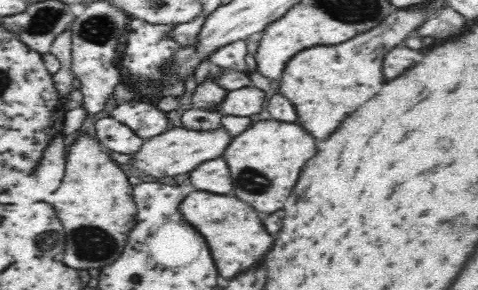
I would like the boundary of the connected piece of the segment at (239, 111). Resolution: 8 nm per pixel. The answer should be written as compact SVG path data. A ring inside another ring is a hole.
M257 87L240 88L228 92L228 98L222 105L222 114L230 116L248 116L261 112L264 106L265 92Z

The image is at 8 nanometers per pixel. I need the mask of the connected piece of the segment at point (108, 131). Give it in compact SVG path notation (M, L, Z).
M111 116L97 120L95 126L98 140L108 151L130 155L144 146L145 140L140 135Z

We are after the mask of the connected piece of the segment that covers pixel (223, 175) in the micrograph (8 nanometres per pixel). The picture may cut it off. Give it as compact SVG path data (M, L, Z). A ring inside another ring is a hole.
M220 158L214 162L205 162L189 172L188 182L191 184L191 189L222 195L232 194L234 186L229 166L226 164L227 162L222 162Z

